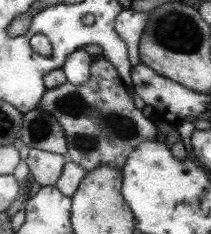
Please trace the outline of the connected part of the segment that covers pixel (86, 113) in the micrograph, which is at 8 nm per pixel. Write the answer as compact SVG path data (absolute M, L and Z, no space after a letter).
M102 54L92 56L89 80L75 85L68 82L45 89L41 102L37 104L42 112L56 118L65 133L70 160L90 172L103 164L120 170L125 167L131 151L145 140L156 140L156 126L134 108L132 98L122 86L117 70L102 58Z

